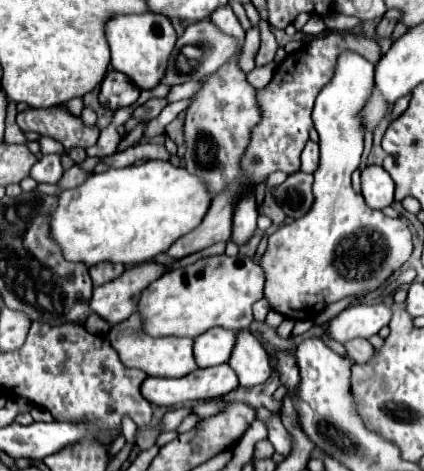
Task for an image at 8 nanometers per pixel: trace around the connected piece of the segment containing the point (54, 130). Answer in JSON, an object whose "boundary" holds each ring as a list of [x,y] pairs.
{"boundary":[[[64,105],[48,107],[48,109],[28,109],[18,113],[16,123],[22,131],[34,131],[38,135],[54,137],[64,145],[64,149],[72,147],[90,147],[98,141],[100,129],[96,125],[86,125],[80,117],[72,115]]]}

